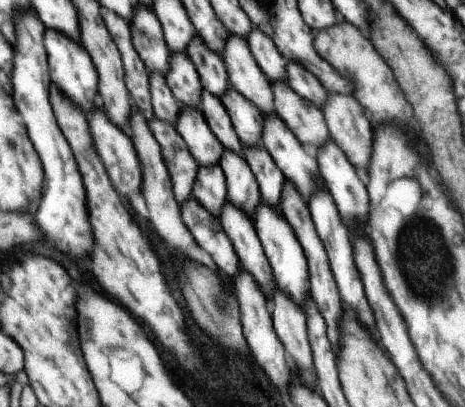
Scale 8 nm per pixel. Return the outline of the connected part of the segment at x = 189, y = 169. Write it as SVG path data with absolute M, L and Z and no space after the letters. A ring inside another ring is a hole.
M152 117L147 121L147 127L160 147L161 157L172 183L174 200L181 206L191 196L198 165L190 156L184 141L178 136L173 125Z

